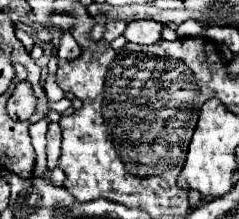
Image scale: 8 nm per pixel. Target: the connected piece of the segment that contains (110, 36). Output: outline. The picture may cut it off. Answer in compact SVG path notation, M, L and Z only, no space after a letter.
M110 21L110 23L106 23L104 39L110 43L110 41L114 41L116 37L120 37L120 35L124 33L124 29L126 29L126 23L124 23L124 21Z

